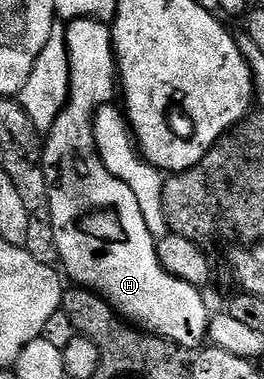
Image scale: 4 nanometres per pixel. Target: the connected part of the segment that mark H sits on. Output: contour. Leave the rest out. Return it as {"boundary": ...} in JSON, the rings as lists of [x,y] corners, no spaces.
{"boundary":[[[77,17],[74,21],[66,22],[65,28],[65,54],[71,85],[65,94],[67,102],[63,110],[56,115],[51,130],[45,133],[42,142],[47,206],[51,212],[51,230],[55,236],[53,249],[59,252],[63,260],[62,272],[68,278],[71,276],[76,286],[98,293],[120,317],[138,328],[172,341],[180,350],[198,350],[208,340],[209,312],[199,294],[202,292],[196,286],[165,272],[159,262],[157,240],[149,233],[145,215],[141,215],[141,203],[137,203],[137,195],[133,195],[133,191],[129,191],[121,179],[112,175],[110,168],[99,158],[99,150],[95,147],[95,114],[104,105],[112,104],[117,97],[117,66],[115,47],[111,44],[111,25],[96,21],[93,17]]]}

